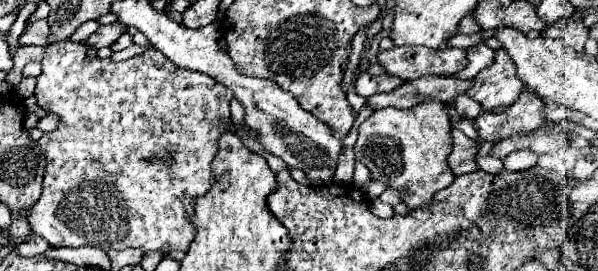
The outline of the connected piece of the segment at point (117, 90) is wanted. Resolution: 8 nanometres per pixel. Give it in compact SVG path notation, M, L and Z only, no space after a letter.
M64 39L64 41L52 43L46 49L46 53L42 57L42 75L38 77L34 95L38 99L38 105L44 111L56 113L60 117L58 129L42 135L42 139L38 141L46 153L46 171L44 171L42 183L44 191L42 191L38 203L32 207L32 211L28 211L28 221L34 229L34 233L44 237L52 247L74 247L76 249L76 247L88 245L88 247L96 247L102 251L134 247L134 249L142 249L144 253L146 251L172 251L172 249L188 251L188 245L192 243L192 239L196 235L196 225L190 221L196 199L200 195L206 195L206 191L210 191L210 187L214 185L212 159L218 153L220 135L230 131L230 101L234 99L232 91L228 87L224 87L222 83L216 83L212 77L208 77L204 73L188 71L188 69L174 65L154 47L148 47L144 53L136 55L134 59L126 59L126 61L118 61L118 63L110 61L110 59L98 59L98 57L94 61L86 61L84 45Z

